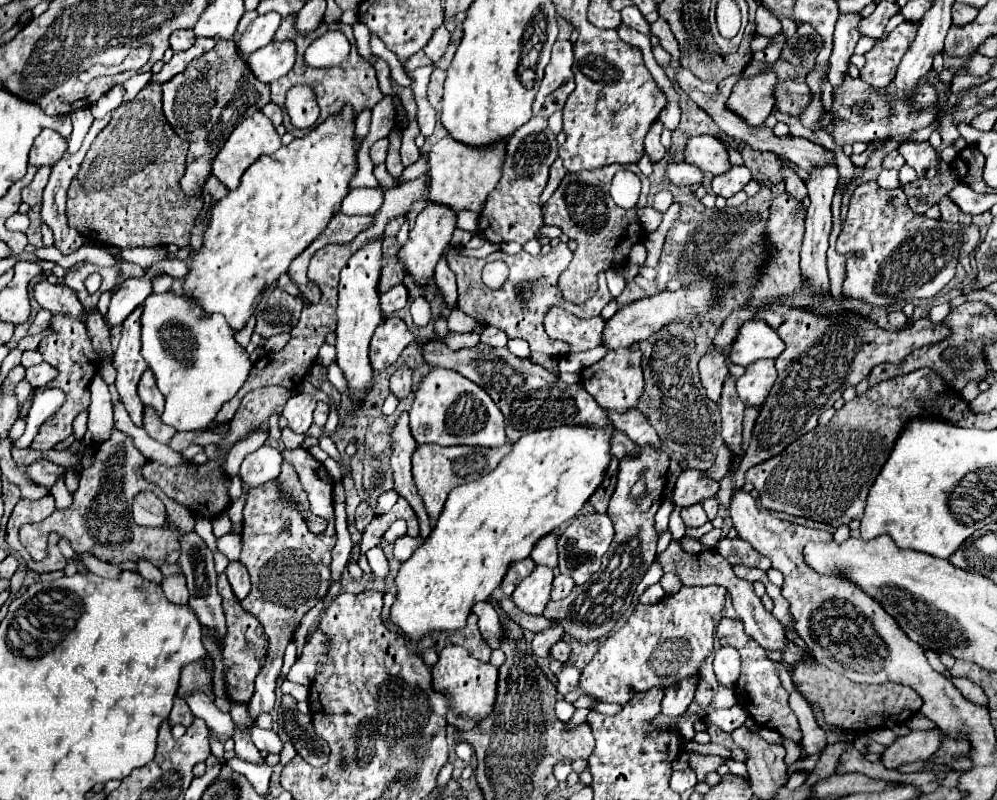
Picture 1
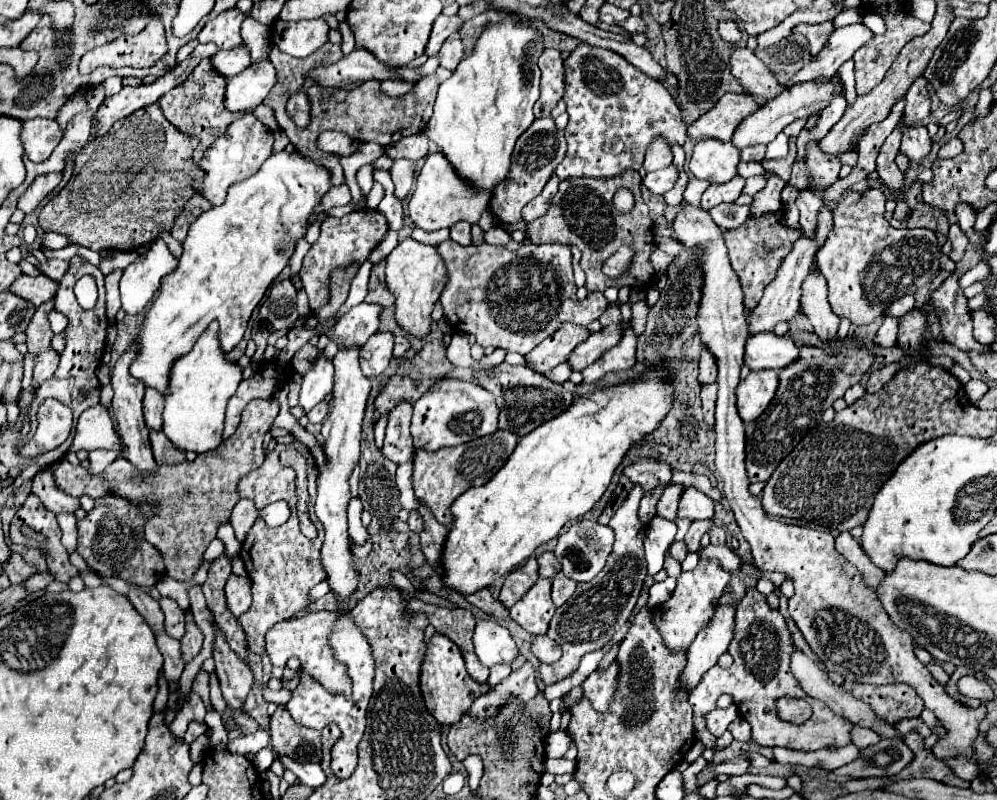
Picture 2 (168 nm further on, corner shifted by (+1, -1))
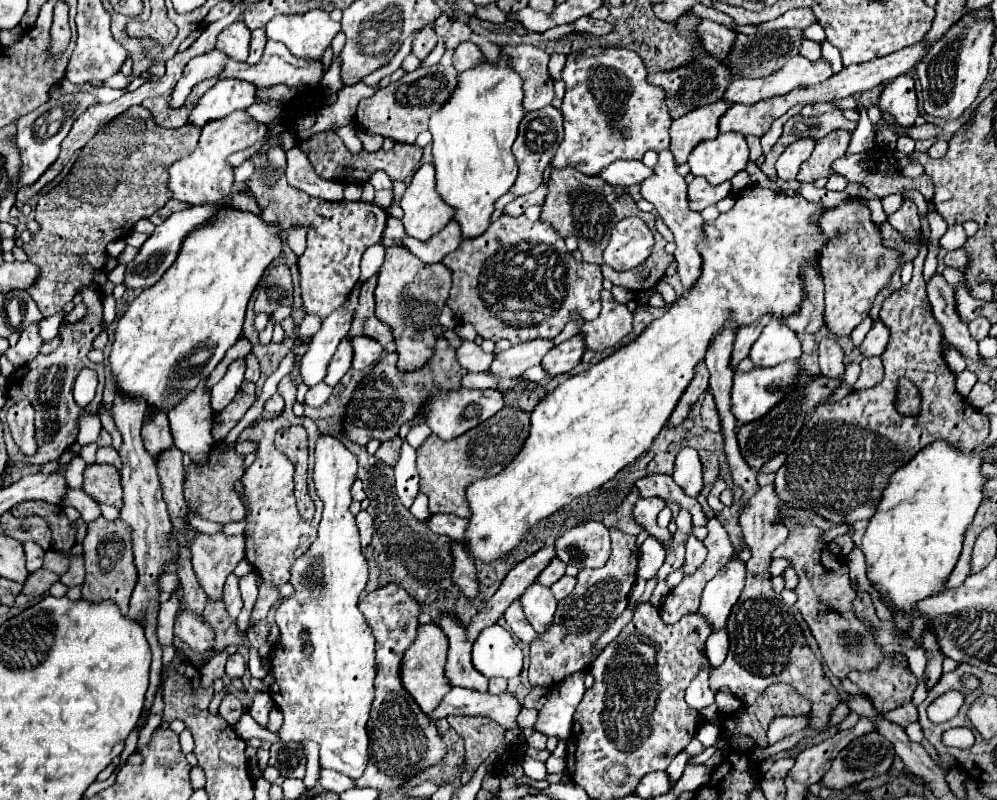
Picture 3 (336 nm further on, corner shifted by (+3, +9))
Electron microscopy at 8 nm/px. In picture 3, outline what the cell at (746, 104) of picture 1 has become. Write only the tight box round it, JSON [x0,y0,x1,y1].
[670,99,728,163]

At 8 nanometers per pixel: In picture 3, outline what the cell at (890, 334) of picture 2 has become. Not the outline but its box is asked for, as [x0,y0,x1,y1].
[860,321,888,357]

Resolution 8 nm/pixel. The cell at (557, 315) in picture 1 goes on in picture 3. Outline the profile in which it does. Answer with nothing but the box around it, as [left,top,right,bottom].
[492,339,554,379]

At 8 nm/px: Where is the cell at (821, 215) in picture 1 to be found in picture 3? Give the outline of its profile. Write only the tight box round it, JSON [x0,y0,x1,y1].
[818,337,844,379]

